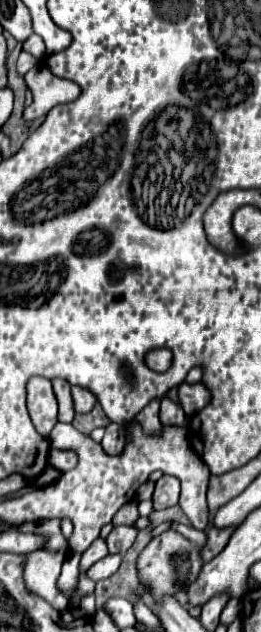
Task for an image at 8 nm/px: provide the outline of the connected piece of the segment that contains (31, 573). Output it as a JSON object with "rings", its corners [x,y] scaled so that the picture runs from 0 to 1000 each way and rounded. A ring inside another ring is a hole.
{"rings":[[[138,870],[107,877],[107,883],[115,886],[100,889],[100,905],[92,905],[100,927],[138,940],[153,940],[161,946],[176,946],[222,968],[261,965],[268,956],[261,946],[215,930],[215,918],[253,884],[249,877],[199,875],[199,870]]]}

